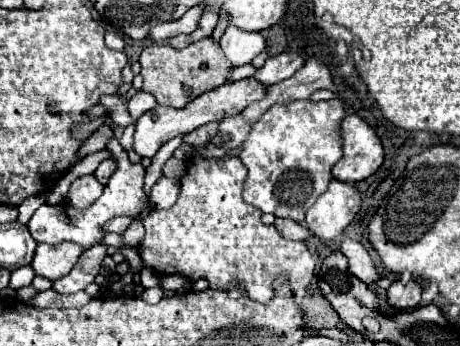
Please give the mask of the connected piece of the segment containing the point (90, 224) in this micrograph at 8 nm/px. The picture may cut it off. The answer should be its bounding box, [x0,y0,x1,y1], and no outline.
[28,157,150,249]

